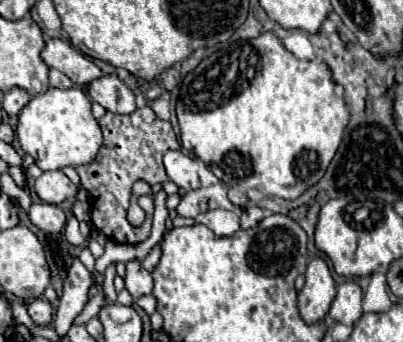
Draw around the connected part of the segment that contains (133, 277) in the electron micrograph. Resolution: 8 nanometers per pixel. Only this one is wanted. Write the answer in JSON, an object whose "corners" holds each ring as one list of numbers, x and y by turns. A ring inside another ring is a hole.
{"corners":[[141,259,127,261,127,275,125,275,125,289,137,301,141,295,149,295,153,289,151,273,141,265]]}

